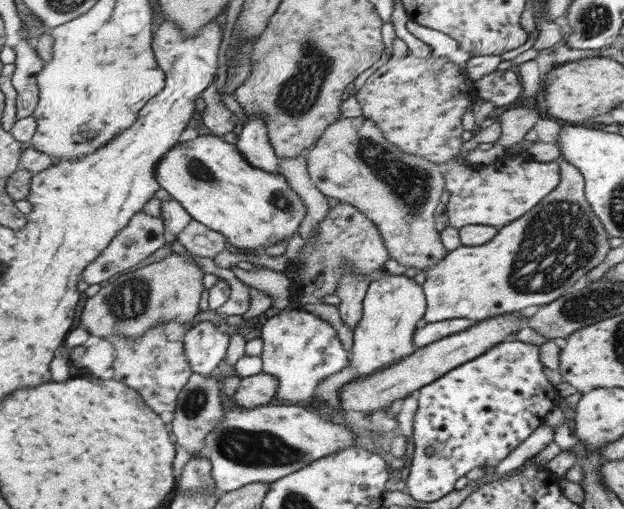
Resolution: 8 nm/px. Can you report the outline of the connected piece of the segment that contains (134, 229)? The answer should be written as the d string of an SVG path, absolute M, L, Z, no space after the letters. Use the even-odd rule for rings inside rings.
M136 213L132 221L129 222L125 229L122 229L104 249L99 257L84 271L82 277L84 285L97 285L107 281L109 277L121 273L123 269L129 269L133 265L139 265L141 261L145 261L149 255L153 255L157 249L161 249L165 245L166 225L163 218L151 217L147 213Z

